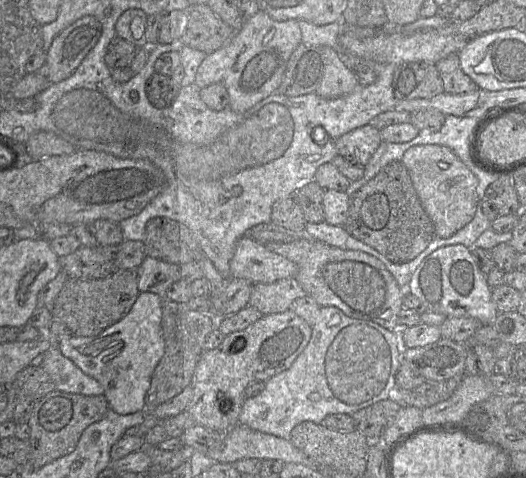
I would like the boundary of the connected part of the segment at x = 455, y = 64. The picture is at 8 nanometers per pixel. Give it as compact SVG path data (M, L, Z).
M451 54L435 64L448 94L466 94L478 89L476 83L463 72L458 54Z

